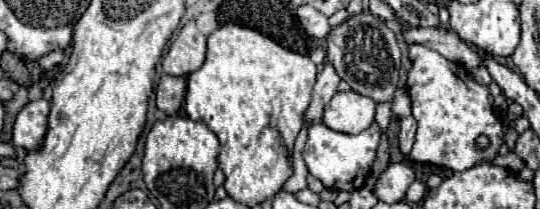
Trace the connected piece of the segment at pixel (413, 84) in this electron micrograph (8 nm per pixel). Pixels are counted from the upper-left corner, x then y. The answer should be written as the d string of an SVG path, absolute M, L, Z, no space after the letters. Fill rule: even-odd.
M408 44L408 52L412 66L408 70L406 88L412 100L412 116L418 122L416 140L408 158L422 164L446 166L450 170L468 170L480 160L494 158L504 142L504 124L494 112L494 98L488 86L470 80L464 66L448 62L444 56L436 54L436 50ZM478 136L490 140L486 148L476 148Z

